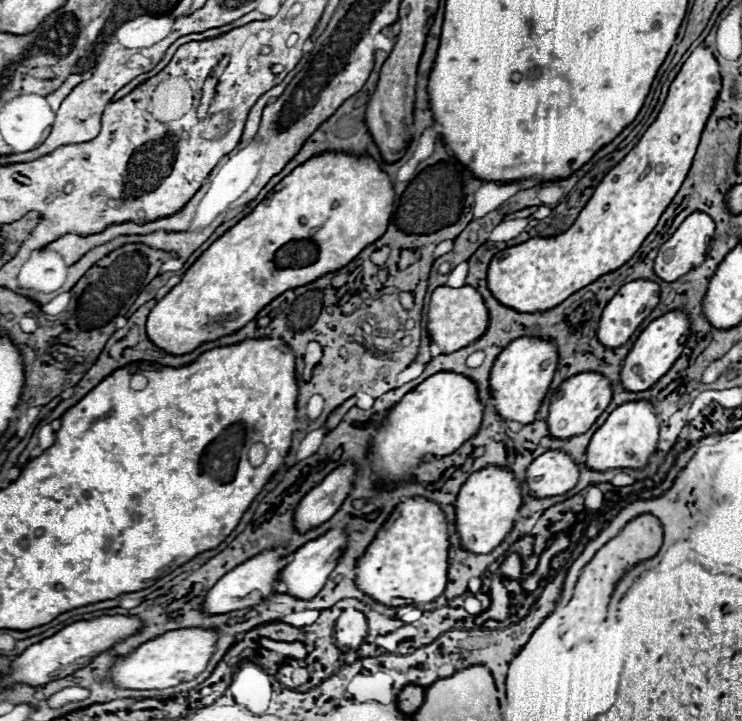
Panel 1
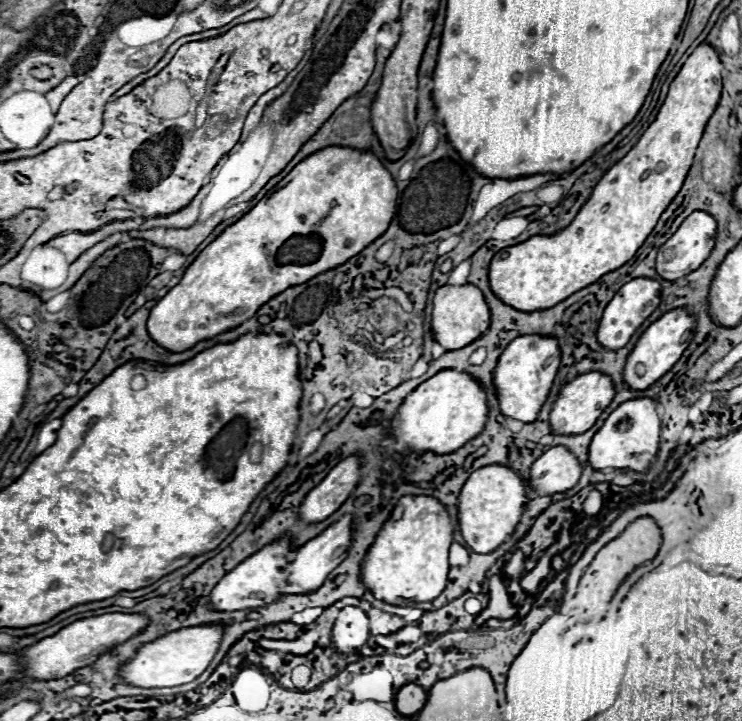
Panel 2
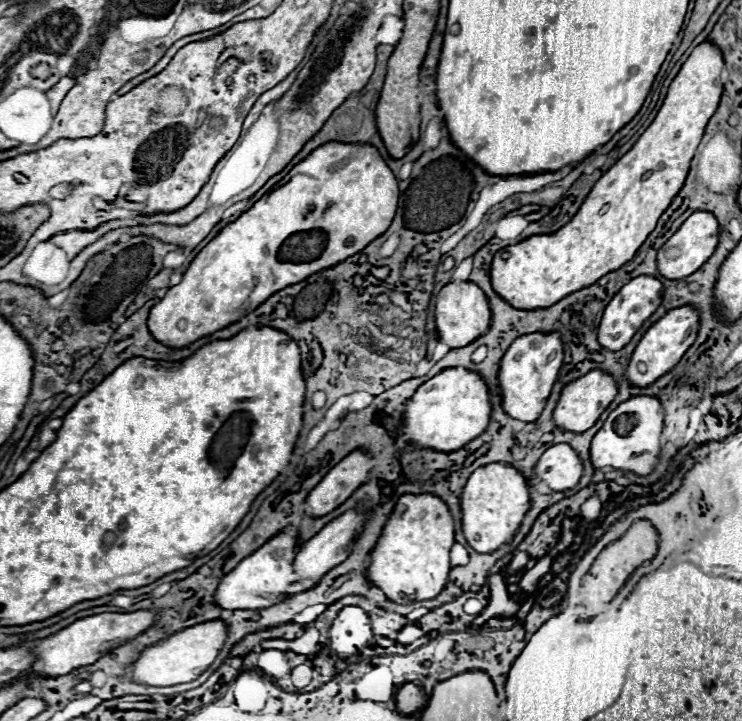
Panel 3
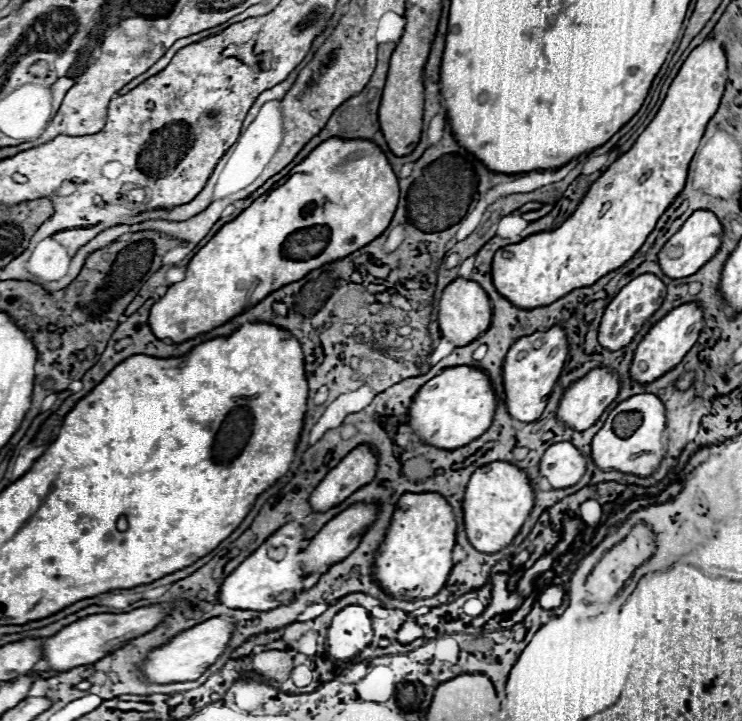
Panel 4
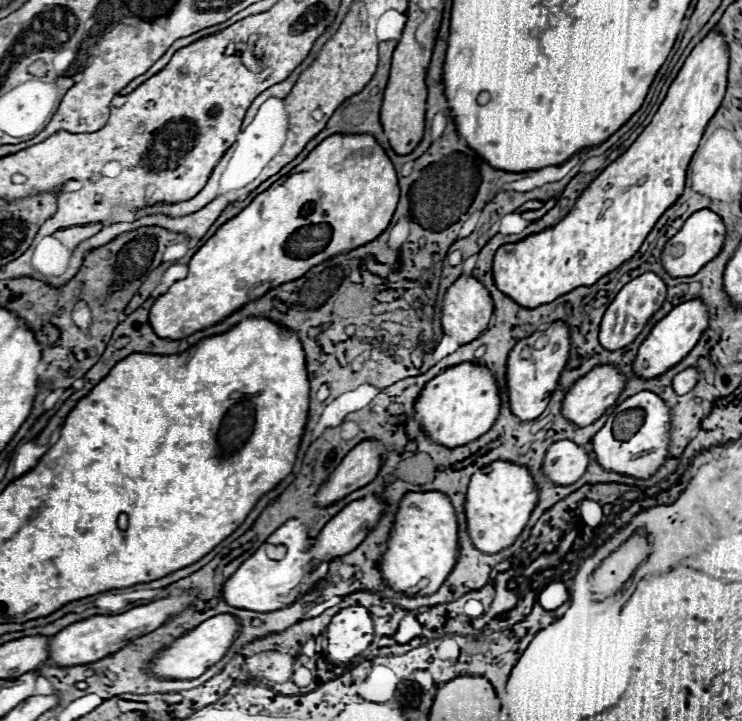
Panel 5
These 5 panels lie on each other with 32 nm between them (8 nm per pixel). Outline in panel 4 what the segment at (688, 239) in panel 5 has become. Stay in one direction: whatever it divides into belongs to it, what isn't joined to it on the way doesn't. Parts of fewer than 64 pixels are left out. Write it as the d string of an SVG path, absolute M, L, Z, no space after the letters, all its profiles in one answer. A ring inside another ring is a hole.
M696 210L682 224L682 228L664 244L664 248L660 250L658 258L660 258L662 272L666 276L670 276L670 278L684 278L684 276L696 274L696 270L700 270L700 266L704 266L720 250L722 234L724 234L724 228L722 228L718 216L714 212L710 212L710 210Z

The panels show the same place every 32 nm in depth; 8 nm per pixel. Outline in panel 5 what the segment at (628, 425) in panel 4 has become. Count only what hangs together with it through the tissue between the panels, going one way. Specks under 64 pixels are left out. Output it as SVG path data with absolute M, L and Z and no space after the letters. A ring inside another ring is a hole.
M640 392L630 398L626 398L622 404L614 408L608 422L598 430L598 434L592 438L594 454L600 466L606 470L632 476L638 480L650 478L658 472L658 468L664 464L664 460L670 456L670 434L672 434L672 422L670 422L670 408L666 402L654 394L654 392ZM614 430L638 430L630 440L622 442L614 438Z

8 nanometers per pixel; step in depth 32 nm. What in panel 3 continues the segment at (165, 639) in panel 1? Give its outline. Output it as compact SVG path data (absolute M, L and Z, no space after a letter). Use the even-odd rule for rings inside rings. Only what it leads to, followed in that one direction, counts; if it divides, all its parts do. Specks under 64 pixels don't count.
M210 620L200 626L190 626L188 630L180 630L180 634L172 634L164 642L150 646L132 666L132 678L146 686L174 686L196 680L220 654L224 642L228 638L228 622Z

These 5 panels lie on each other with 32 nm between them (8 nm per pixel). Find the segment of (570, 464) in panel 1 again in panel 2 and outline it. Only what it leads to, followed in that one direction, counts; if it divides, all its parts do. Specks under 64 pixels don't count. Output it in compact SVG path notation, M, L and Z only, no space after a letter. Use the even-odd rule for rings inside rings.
M554 446L546 450L530 468L528 486L538 488L544 494L558 494L574 488L582 474L578 458L566 446Z

